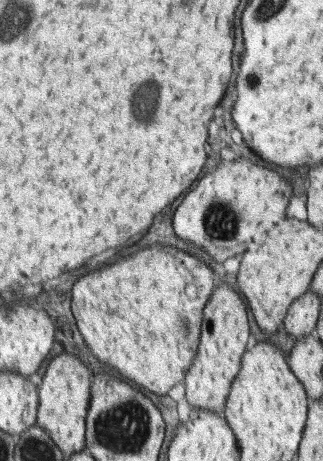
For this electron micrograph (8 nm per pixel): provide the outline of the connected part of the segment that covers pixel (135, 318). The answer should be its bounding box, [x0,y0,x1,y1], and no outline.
[71,244,215,394]

